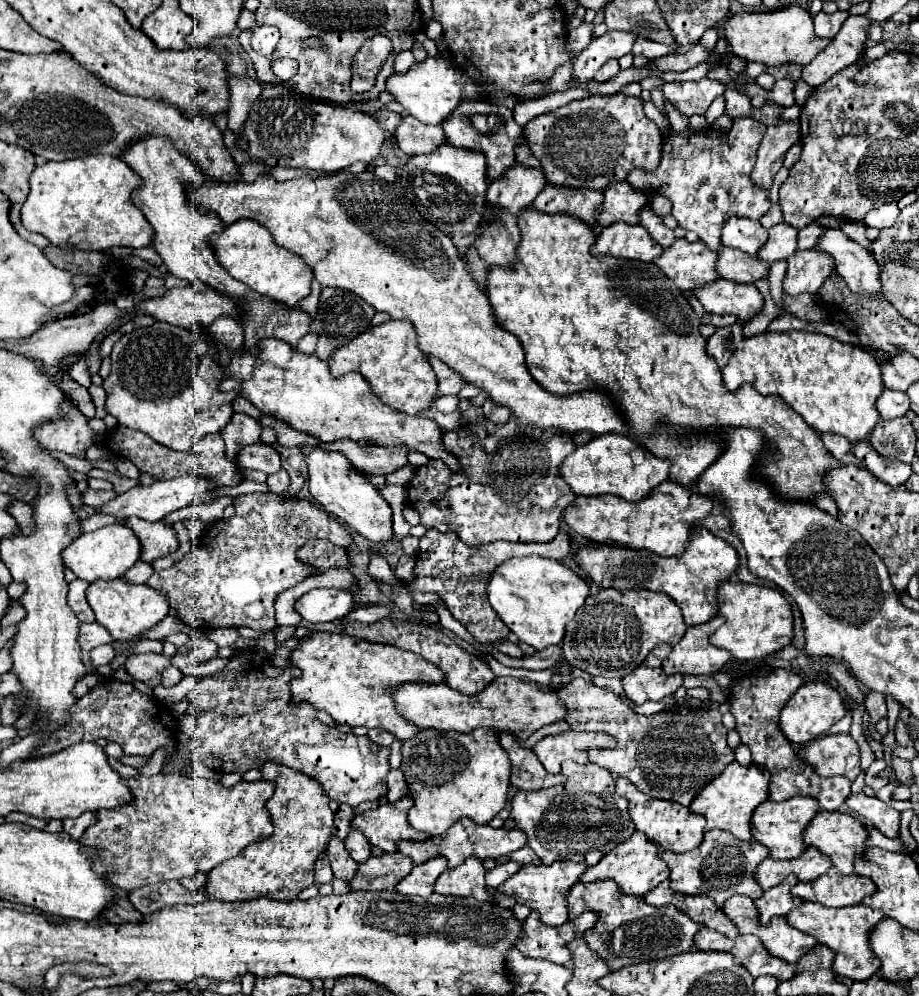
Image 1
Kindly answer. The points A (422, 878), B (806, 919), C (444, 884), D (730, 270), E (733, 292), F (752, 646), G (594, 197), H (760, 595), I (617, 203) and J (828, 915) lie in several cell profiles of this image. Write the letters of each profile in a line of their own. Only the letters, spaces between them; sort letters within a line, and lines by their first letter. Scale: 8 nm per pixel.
A
B J
C
D
E
F H
G
I

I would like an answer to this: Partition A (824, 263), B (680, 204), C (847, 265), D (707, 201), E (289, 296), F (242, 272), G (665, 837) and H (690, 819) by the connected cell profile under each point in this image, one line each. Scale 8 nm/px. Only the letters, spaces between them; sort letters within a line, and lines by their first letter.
A
B D
C
E F
G H

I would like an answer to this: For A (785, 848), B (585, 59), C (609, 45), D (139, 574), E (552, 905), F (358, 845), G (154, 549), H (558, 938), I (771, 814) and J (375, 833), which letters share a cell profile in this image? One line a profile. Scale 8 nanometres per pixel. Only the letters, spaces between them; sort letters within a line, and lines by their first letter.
A I
B C
D
E
F
G
H
J

